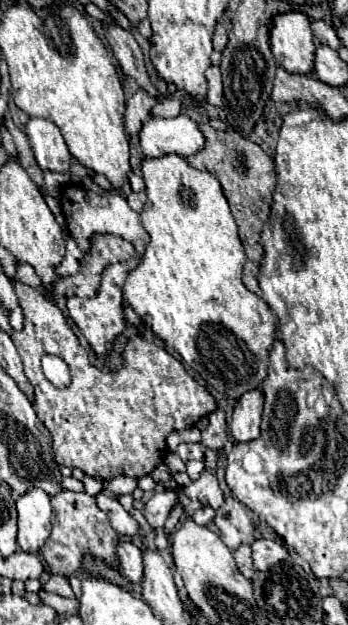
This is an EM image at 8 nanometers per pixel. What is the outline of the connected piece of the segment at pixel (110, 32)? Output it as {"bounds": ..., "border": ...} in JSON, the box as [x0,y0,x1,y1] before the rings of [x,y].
{"bounds":[103,22,163,100],"border":[[[115,22],[113,24],[103,24],[105,26],[105,36],[107,36],[107,42],[111,44],[113,48],[113,54],[115,58],[119,60],[121,64],[121,70],[131,76],[147,94],[151,94],[153,98],[161,100],[163,94],[155,88],[155,84],[149,80],[149,74],[147,74],[147,68],[145,68],[145,62],[143,62],[143,54],[133,38],[131,32],[123,30],[121,26],[117,26]]]}

